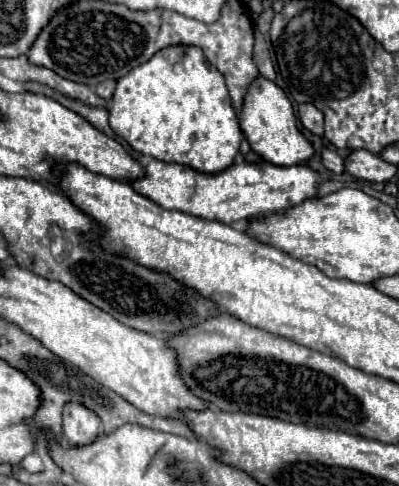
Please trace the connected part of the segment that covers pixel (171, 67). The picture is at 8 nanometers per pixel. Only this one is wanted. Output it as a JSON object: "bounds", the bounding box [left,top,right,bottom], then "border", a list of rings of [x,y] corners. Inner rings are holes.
{"bounds":[109,45,243,173],"border":[[[171,45],[167,49],[159,49],[159,53],[155,53],[147,63],[123,75],[111,97],[109,125],[135,151],[167,163],[187,165],[201,173],[227,169],[233,163],[243,137],[223,75],[205,59],[203,51],[193,45]]]}

